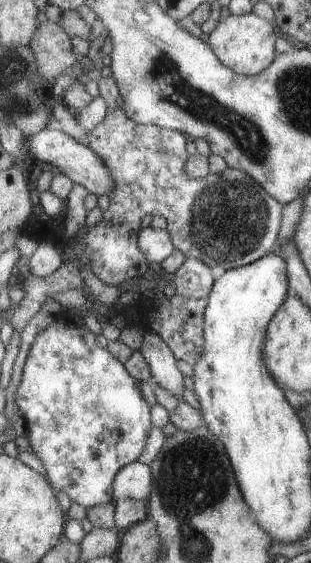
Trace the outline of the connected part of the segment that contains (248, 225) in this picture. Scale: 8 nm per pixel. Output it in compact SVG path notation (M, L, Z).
M113 76L112 78L98 79L99 95L103 96L108 103L108 114L95 129L87 133L86 141L111 170L116 187L109 195L110 207L104 212L100 223L89 230L85 236L68 241L71 246L69 251L64 251L65 263L82 253L78 267L82 263L90 263L92 273L105 283L118 287L123 281L132 278L144 280L147 262L140 250L138 239L142 230L141 219L149 213L152 216L162 215L167 219L175 247L185 257L197 258L209 264L213 270L218 271L221 263L227 263L227 261L233 261L233 267L235 267L243 263L253 263L256 259L269 254L273 245L278 242L283 204L277 201L252 175L234 168L226 168L218 174L210 173L204 178L193 179L186 170L187 160L190 158L187 153L187 142L190 138L183 132L171 128L155 124L138 124L126 115L123 108L117 109L120 87L117 80Z

